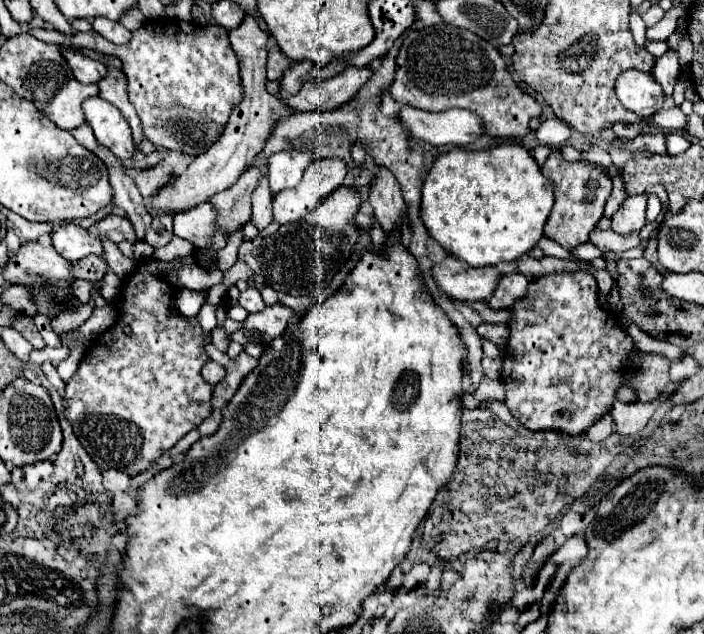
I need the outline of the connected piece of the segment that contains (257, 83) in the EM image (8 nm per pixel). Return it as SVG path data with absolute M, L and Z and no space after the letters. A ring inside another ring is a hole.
M246 13L244 21L240 27L230 31L230 43L234 53L240 59L240 81L242 81L242 101L234 107L230 121L222 133L222 137L216 141L216 145L212 145L208 151L204 151L202 155L198 155L190 167L174 179L172 187L162 189L160 193L156 193L154 201L146 201L146 207L150 213L156 211L166 211L166 213L180 213L180 211L188 211L192 207L196 207L198 203L208 201L212 195L232 187L236 183L236 179L252 165L254 157L264 149L268 137L272 135L274 127L278 125L278 121L294 111L288 111L288 107L284 107L284 101L280 101L278 97L270 95L266 91L266 62L267 62L267 41L268 35L258 27L258 21Z

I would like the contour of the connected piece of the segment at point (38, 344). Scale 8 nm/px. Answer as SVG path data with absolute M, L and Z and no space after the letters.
M20 313L20 315L12 321L10 327L16 329L18 333L22 333L22 337L28 339L34 349L44 349L44 347L46 347L46 343L42 341L42 337L40 337L40 333L38 333L38 329L36 329L36 325L34 325L34 319L32 319L30 315Z

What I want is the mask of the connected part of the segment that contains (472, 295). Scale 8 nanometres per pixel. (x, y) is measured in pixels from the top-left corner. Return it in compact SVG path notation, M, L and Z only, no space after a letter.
M446 257L442 263L436 263L432 267L432 275L436 285L448 297L460 301L484 301L494 293L500 281L498 269L494 267L474 269L456 257Z

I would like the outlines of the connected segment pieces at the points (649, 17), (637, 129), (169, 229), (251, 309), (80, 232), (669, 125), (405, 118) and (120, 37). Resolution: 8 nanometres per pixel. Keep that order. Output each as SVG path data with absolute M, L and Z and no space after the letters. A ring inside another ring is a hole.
M652 5L652 7L646 11L646 15L642 13L642 19L644 19L646 27L652 27L652 25L656 25L656 23L658 23L662 17L664 17L664 11L662 11L658 5Z
M614 123L614 125L612 125L612 131L614 131L618 137L634 139L636 135L644 133L644 127L642 127L642 125L630 125L630 123Z
M156 215L148 227L144 241L154 249L160 249L170 243L173 236L173 215Z
M248 287L246 291L240 293L240 305L248 311L248 313L256 313L256 311L262 311L266 305L262 301L262 295L256 287Z
M74 223L60 225L52 233L52 245L58 251L58 255L62 255L68 261L78 261L86 255L104 257L104 251L100 247L100 239L92 237L86 229L78 227Z
M670 109L670 111L660 111L646 121L658 129L682 129L686 125L686 115L680 109ZM678 115L680 115L680 119L678 119Z
M404 107L400 111L402 127L416 139L422 139L434 147L458 145L464 147L484 135L484 121L480 115L464 109L448 109L442 113L420 111L416 107Z
M96 17L92 27L94 27L96 33L100 33L104 39L108 39L108 41L112 41L116 45L124 45L132 37L132 33L126 27L122 27L118 21L110 21L106 17Z

